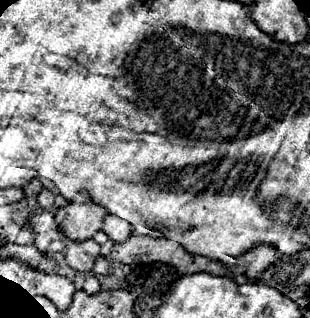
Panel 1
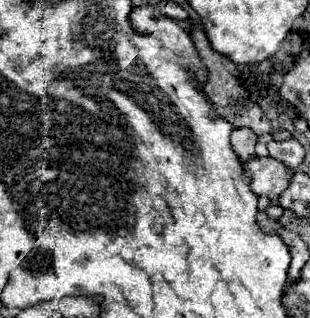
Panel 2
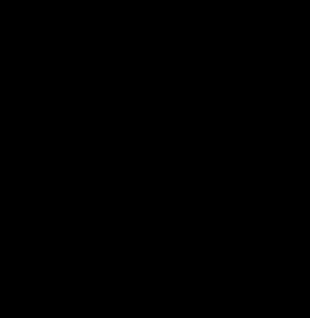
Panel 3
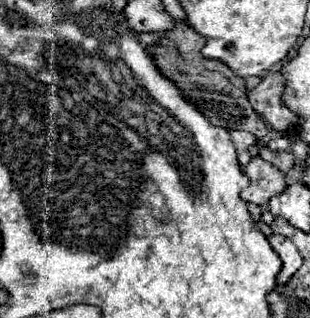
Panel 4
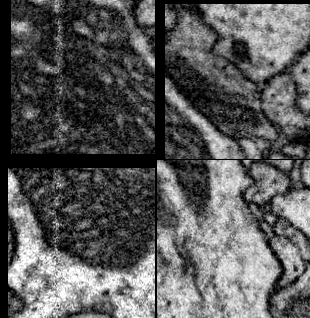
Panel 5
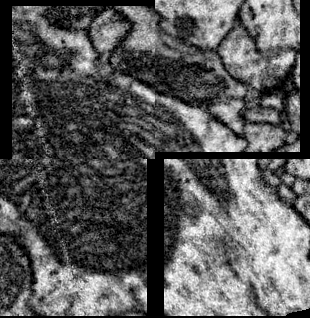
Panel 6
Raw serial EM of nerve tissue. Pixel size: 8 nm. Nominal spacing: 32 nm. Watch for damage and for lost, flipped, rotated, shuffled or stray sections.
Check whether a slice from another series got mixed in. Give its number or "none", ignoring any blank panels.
none

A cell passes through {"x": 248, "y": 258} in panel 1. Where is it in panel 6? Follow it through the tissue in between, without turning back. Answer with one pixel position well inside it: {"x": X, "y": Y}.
{"x": 108, "y": 29}

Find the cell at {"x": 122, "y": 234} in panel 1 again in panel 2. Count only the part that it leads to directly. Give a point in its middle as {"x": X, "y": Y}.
{"x": 244, "y": 141}

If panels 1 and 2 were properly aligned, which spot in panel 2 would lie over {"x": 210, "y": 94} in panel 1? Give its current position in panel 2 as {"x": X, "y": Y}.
{"x": 61, "y": 160}

